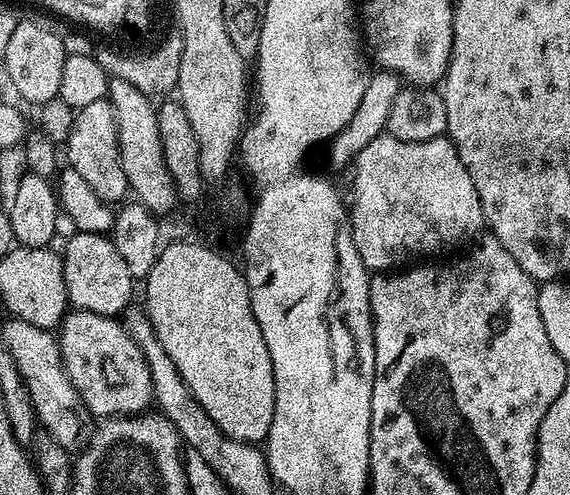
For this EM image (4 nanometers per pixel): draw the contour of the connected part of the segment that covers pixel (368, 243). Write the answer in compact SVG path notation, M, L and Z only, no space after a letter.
M389 134L372 138L354 159L353 172L354 201L351 199L348 204L350 233L364 266L371 273L398 270L419 258L437 257L434 256L437 252L465 240L473 241L483 231L482 207L476 186L472 186L472 178L464 162L460 162L456 146L445 135L428 142L400 142Z

